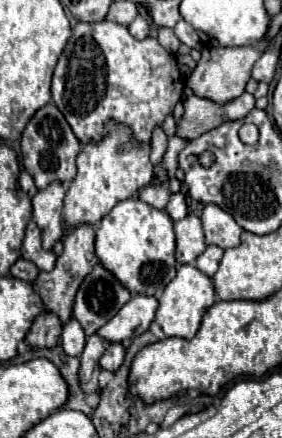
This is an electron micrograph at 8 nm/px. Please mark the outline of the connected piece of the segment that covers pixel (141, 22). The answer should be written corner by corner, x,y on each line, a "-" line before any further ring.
137,16
131,24
129,24
129,32
131,32
131,36
133,38
147,38
149,36
149,22
147,22
147,18
145,16

